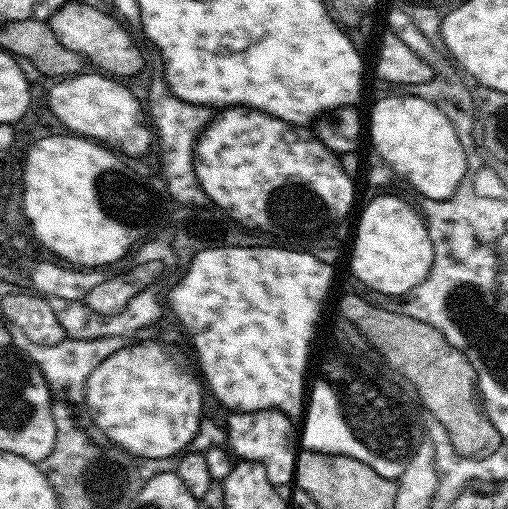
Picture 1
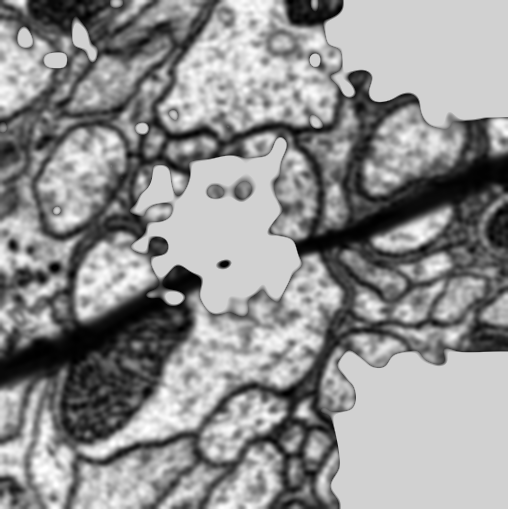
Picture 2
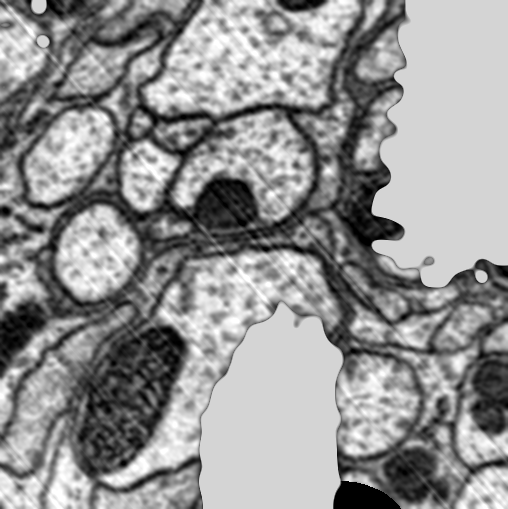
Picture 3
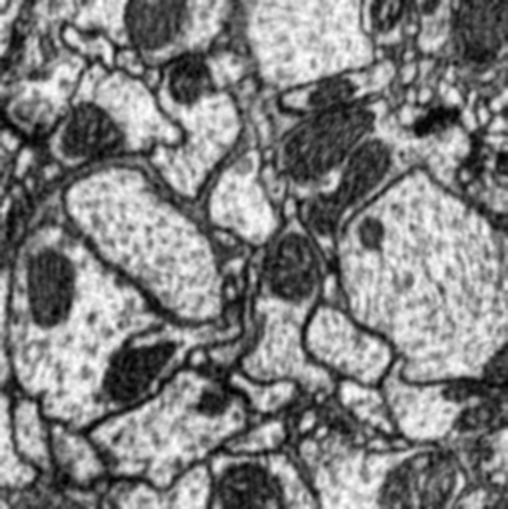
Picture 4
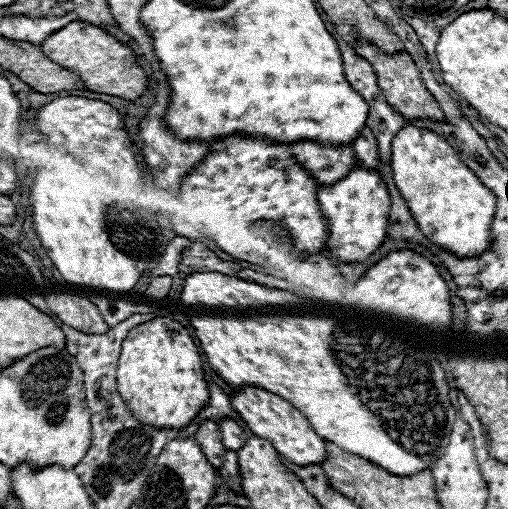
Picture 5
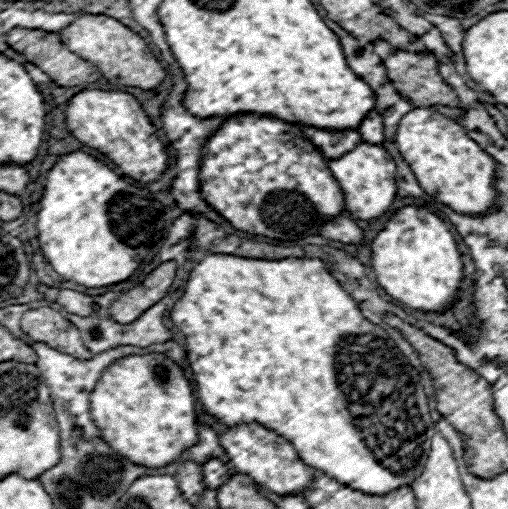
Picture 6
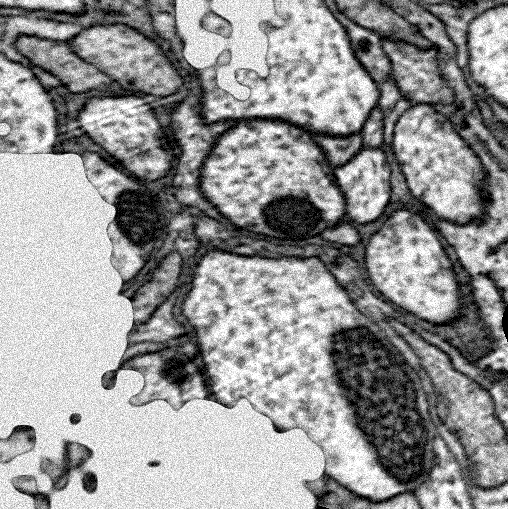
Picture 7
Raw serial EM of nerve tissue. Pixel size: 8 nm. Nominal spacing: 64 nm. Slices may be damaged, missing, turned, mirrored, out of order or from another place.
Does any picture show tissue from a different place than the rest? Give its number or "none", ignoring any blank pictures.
4

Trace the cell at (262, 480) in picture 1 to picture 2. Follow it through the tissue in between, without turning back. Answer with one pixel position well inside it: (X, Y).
(235, 503)

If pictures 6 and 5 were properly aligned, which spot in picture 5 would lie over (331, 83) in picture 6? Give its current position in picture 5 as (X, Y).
(330, 94)

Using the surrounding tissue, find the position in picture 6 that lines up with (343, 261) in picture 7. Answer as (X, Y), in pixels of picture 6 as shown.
(349, 264)

